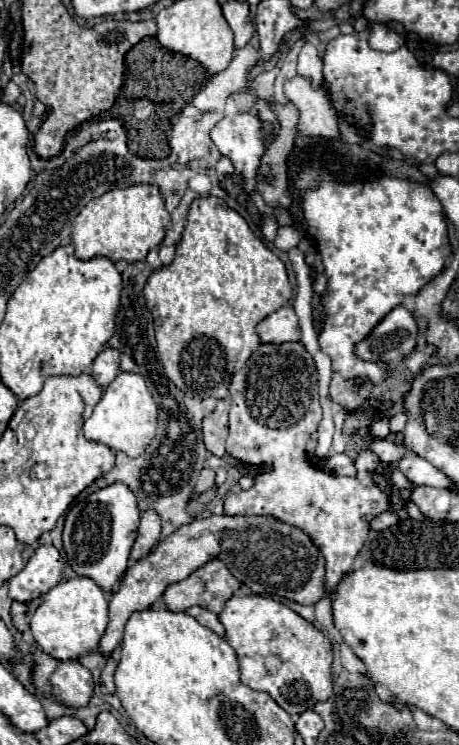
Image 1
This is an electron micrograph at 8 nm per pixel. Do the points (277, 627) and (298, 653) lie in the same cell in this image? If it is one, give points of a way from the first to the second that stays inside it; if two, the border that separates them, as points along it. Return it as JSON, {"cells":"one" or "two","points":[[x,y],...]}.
{"cells":"one","points":[[284,642]]}

